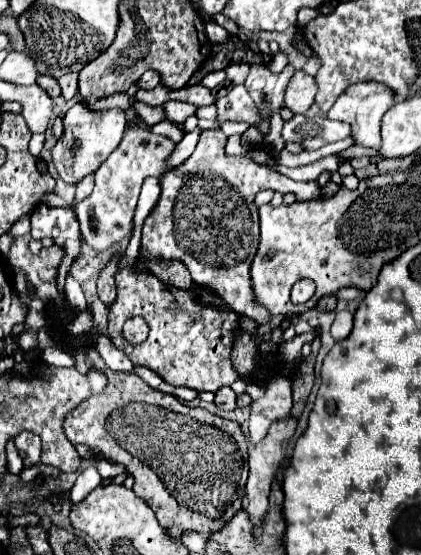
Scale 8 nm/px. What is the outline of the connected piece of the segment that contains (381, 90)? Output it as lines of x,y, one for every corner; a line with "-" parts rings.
352,84
344,90
344,94
340,94
336,104
330,108
328,118
350,124
350,136
354,138
354,144
376,150
380,146
380,120
392,108
394,100
394,92
390,92
388,86
384,88
384,84

